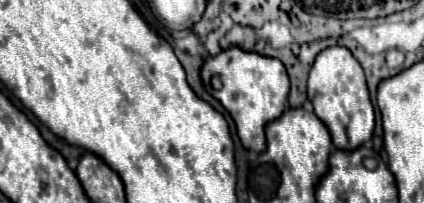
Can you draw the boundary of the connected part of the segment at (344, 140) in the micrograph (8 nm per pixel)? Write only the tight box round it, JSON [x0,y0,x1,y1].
[307,47,375,151]

